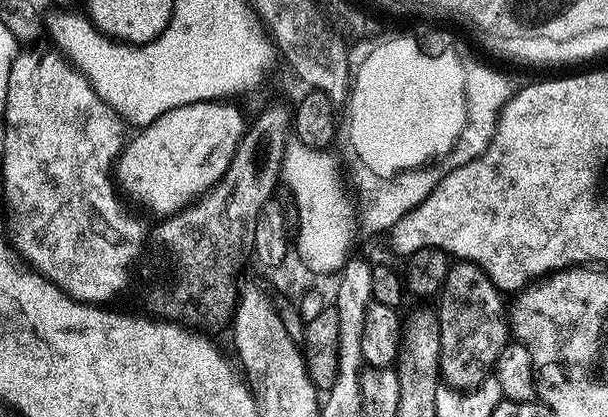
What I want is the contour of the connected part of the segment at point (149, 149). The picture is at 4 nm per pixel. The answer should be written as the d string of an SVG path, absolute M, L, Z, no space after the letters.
M223 101L220 103L189 103L183 107L177 107L176 109L169 111L156 120L155 123L149 123L147 127L141 128L138 133L138 137L127 146L127 149L123 152L121 159L118 163L118 169L122 171L122 179L130 187L131 191L139 195L144 202L148 203L150 206L155 207L156 210L162 211L161 213L175 213L180 211L187 204L191 204L199 196L205 194L215 182L221 177L221 175L228 170L229 162L232 161L233 155L237 153L238 143L241 141L242 136L246 133L246 128L248 126L248 119L242 116L242 111L238 107L233 107L233 102Z

